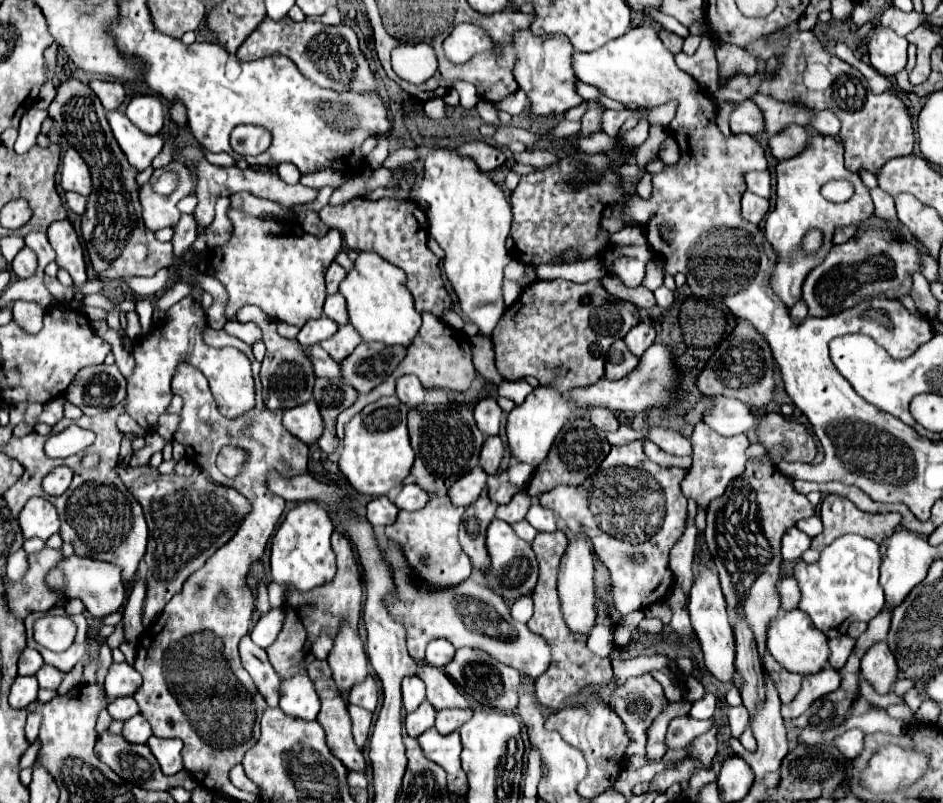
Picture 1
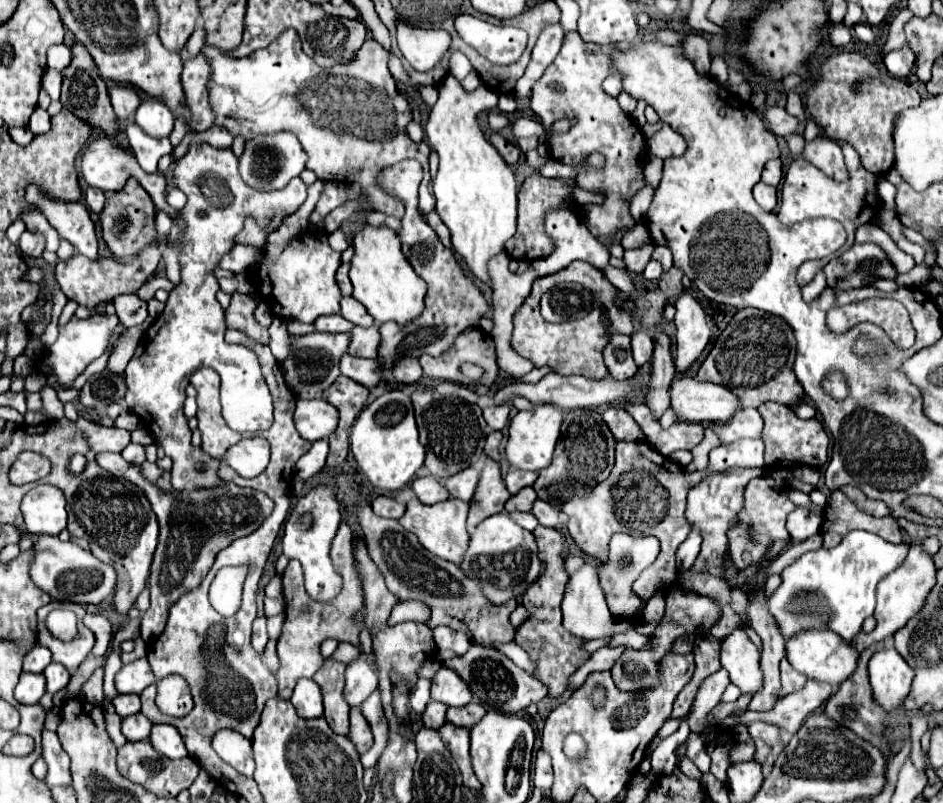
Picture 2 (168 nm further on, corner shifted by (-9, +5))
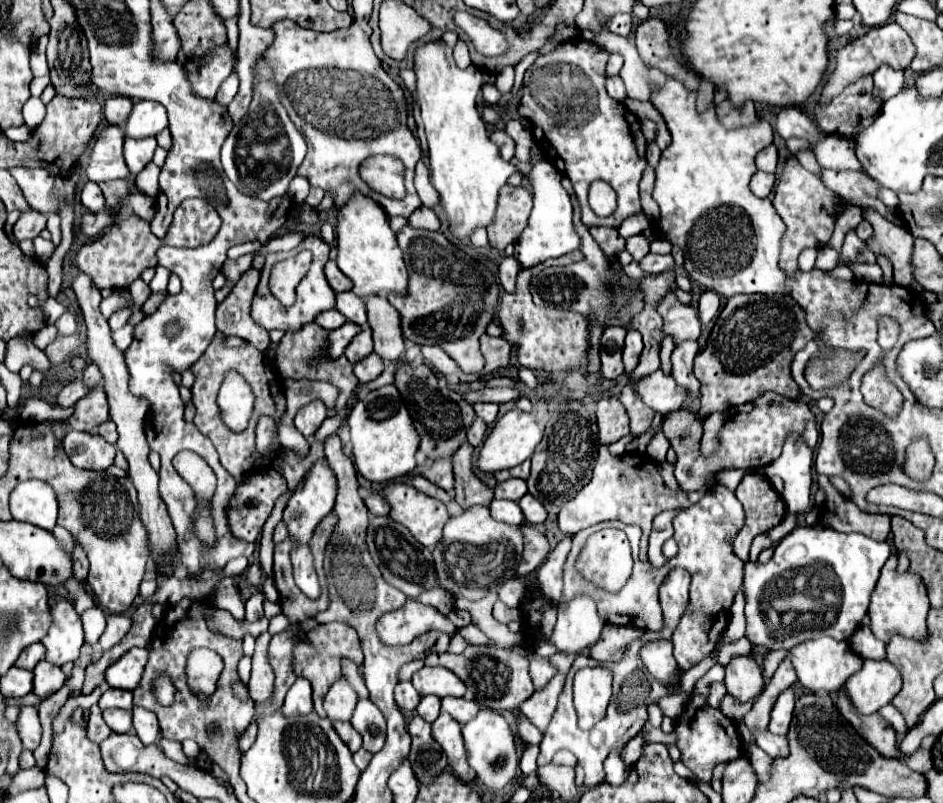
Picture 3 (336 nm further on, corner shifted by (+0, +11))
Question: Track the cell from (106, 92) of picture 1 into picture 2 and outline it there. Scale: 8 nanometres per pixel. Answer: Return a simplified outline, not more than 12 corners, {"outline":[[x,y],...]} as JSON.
{"outline":[[131,87],[109,89],[113,111],[119,121],[127,121],[141,105]]}

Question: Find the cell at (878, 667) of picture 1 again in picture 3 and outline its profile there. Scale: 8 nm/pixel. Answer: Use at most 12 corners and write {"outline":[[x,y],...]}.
{"outline":[[864,659],[846,681],[864,715],[888,705],[902,675],[888,659]]}

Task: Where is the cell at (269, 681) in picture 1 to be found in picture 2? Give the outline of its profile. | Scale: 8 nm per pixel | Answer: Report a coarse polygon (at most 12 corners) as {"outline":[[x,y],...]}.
{"outline":[[267,619],[253,621],[251,643],[257,653],[263,653],[267,643]]}

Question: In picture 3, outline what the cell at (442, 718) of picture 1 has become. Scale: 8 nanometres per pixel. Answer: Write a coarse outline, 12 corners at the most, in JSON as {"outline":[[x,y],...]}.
{"outline":[[444,697],[442,711],[458,723],[478,713],[478,705],[466,699]]}

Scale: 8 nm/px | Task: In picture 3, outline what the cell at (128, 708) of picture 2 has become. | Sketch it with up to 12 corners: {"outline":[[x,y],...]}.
{"outline":[[108,687],[100,709],[132,709],[132,691]]}

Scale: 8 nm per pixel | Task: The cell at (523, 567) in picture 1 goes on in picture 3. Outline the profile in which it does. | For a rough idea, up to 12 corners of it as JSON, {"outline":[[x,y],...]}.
{"outline":[[488,507],[452,517],[440,585],[478,601],[516,577],[522,531]]}

